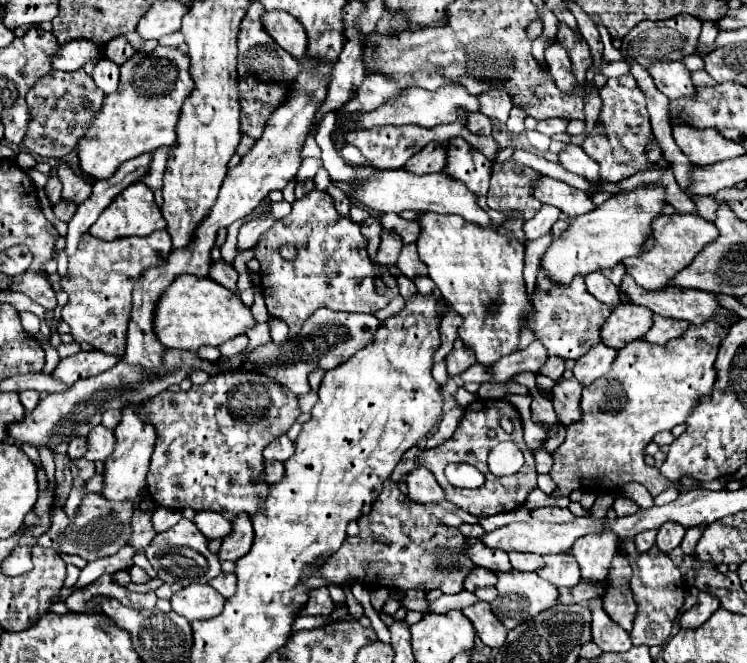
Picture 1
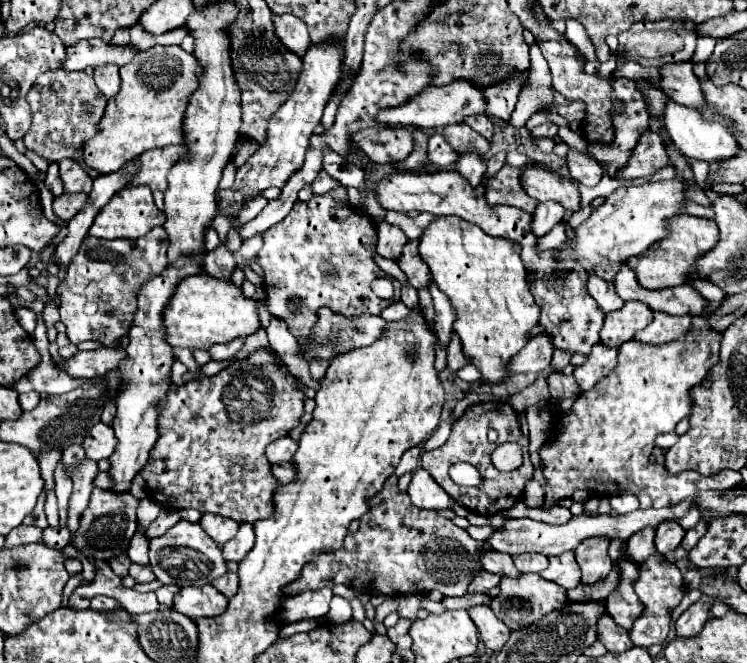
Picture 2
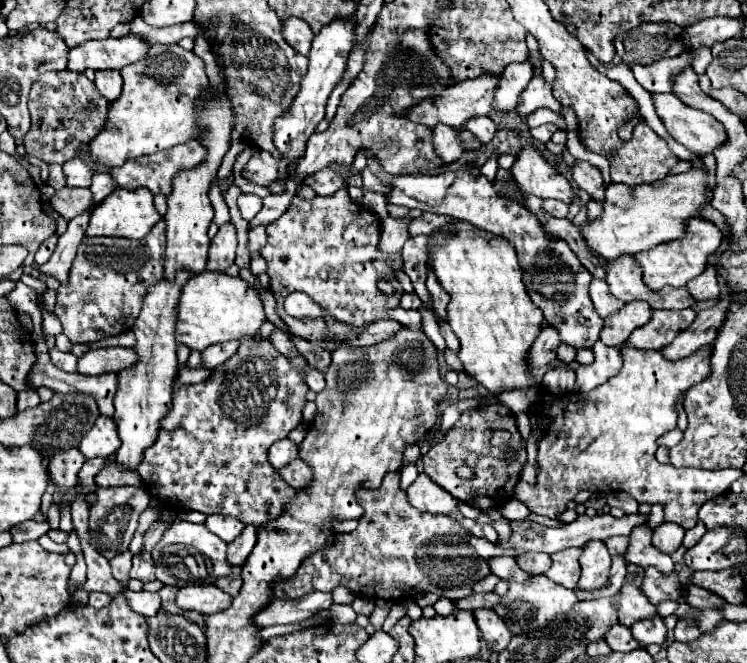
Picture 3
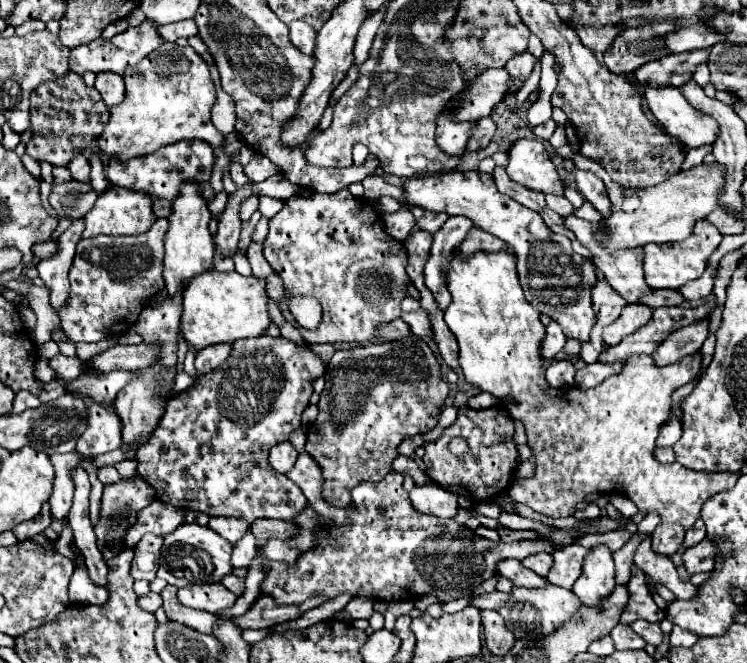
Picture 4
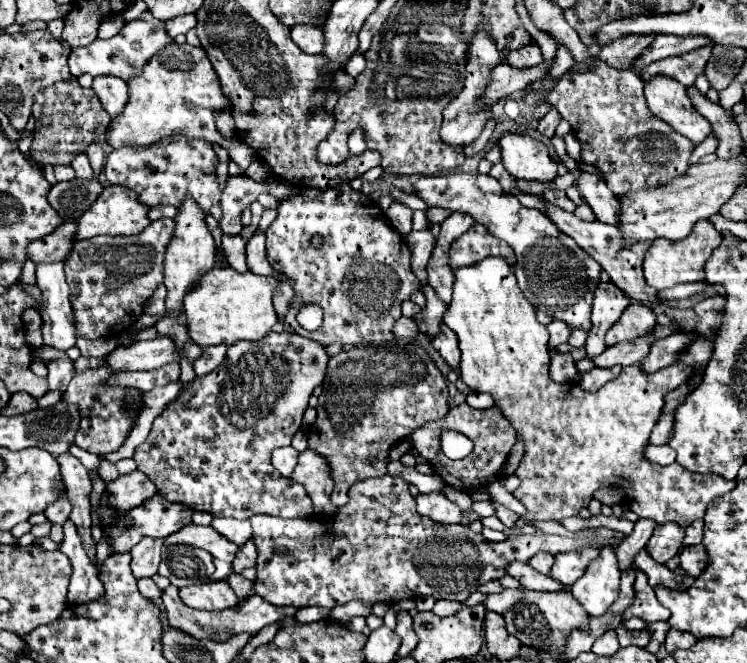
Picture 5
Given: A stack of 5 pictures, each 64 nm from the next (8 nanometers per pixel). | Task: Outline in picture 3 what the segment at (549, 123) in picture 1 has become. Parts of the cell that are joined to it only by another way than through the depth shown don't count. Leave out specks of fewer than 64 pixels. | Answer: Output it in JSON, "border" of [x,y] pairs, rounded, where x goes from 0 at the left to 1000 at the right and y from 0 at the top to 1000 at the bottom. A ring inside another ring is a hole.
{"border":[[[728,187],[728,190],[720,190],[720,193],[712,193],[710,196],[712,208],[720,211],[720,214],[734,214],[742,199],[744,199],[744,190],[742,187]]]}

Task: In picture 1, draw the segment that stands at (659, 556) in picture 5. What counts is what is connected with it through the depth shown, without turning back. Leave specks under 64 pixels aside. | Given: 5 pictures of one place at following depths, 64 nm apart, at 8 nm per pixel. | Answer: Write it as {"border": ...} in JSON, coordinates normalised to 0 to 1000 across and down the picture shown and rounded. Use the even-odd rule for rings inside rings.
{"border":[[[886,790],[881,796],[881,808],[878,808],[878,824],[886,830],[886,833],[897,833],[902,830],[905,824],[910,824],[913,811],[918,805],[918,796],[910,793],[910,790]]]}

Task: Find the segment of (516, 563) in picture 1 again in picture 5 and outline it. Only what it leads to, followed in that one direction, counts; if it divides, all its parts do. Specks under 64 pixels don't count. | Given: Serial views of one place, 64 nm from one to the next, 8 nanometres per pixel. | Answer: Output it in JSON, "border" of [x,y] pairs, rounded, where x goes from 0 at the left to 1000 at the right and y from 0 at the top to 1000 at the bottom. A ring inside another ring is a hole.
{"border":[[[720,833],[718,839],[712,839],[712,842],[707,845],[707,851],[710,851],[715,860],[720,860],[723,866],[736,866],[736,857],[739,857],[739,851],[742,851],[742,839],[734,836],[734,833]]]}

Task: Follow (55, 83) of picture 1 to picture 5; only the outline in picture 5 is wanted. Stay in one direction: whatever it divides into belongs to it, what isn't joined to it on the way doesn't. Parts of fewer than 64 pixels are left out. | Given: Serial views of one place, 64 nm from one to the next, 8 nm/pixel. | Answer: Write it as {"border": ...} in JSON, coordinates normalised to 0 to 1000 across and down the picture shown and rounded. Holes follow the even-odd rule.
{"border":[[[96,115],[86,124],[70,127],[64,133],[56,133],[46,145],[43,175],[48,181],[48,196],[43,205],[40,235],[51,247],[94,247],[99,235],[107,229],[115,229],[115,223],[131,211],[134,202],[145,196],[147,175],[139,169],[131,145],[123,133],[110,133],[104,121]],[[56,145],[62,145],[56,151]]]}

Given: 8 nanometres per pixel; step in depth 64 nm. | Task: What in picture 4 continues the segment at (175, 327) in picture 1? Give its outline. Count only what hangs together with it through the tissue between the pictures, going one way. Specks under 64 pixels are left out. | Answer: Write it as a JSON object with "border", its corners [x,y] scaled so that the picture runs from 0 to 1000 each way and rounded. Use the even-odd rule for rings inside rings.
{"border":[[[278,407],[268,416],[260,416],[246,434],[241,507],[262,528],[270,528],[281,519],[343,510],[353,504],[353,498],[364,489],[356,456],[359,446],[353,434],[353,419],[327,419],[319,410]]]}

